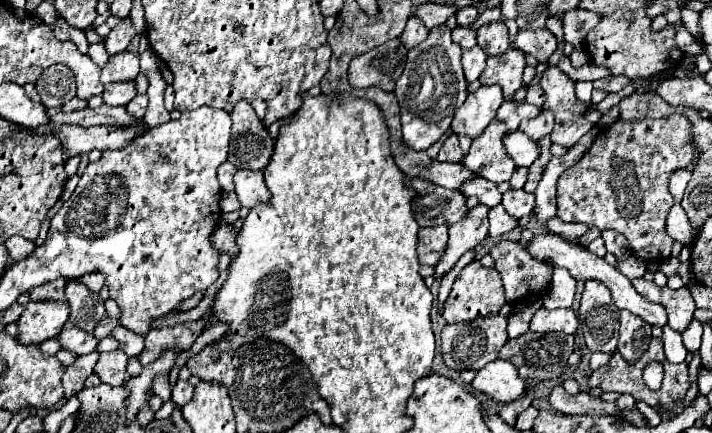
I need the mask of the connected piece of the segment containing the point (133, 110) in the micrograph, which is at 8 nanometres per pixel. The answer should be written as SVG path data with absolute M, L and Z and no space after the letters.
M137 94L129 104L127 104L127 112L133 116L133 118L137 118L137 120L141 120L143 116L145 116L145 108L147 108L147 96L143 94Z

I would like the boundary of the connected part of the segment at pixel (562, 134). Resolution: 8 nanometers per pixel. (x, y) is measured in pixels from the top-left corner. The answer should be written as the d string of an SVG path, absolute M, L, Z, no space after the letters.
M547 66L547 70L543 72L543 76L539 80L539 86L545 94L545 104L541 106L541 110L555 114L555 144L561 144L567 148L577 144L577 140L597 124L599 110L595 108L595 104L589 104L585 108L585 102L581 102L575 96L573 80L565 72L561 72L557 66Z

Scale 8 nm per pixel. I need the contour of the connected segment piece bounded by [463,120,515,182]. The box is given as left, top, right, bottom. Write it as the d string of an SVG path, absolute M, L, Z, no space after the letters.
M493 120L493 124L489 124L489 128L485 128L485 132L477 136L477 140L473 140L463 164L489 182L509 180L515 164L513 160L509 160L509 156L505 156L501 148L501 136L505 134L505 126L499 120Z

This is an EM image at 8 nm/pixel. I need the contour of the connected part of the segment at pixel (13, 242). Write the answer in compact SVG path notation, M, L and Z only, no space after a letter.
M11 236L7 242L5 242L7 250L9 250L9 256L13 260L21 260L25 258L27 254L31 254L35 250L35 242L31 240L25 240L23 236Z

